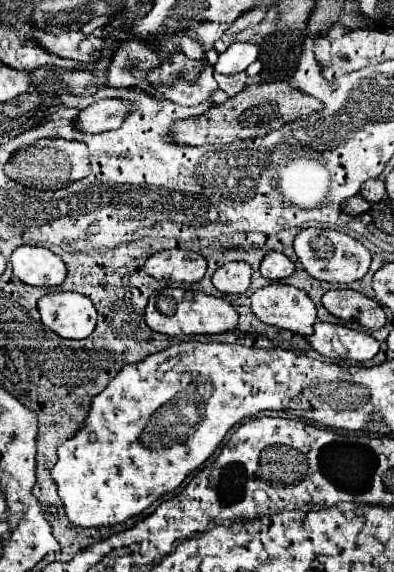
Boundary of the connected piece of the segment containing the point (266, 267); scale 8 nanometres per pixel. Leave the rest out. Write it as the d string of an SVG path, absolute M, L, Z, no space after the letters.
M268 252L260 264L260 272L268 280L282 280L294 274L294 262L280 252Z

